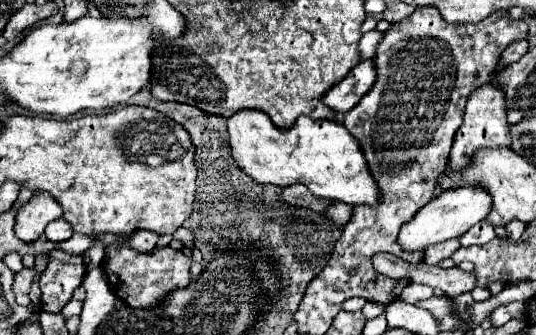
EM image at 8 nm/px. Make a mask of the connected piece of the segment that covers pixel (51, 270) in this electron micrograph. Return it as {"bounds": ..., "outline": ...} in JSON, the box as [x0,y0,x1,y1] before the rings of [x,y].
{"bounds":[41,250,87,314],"outline":[[[61,250],[49,252],[49,264],[41,274],[41,308],[45,312],[57,314],[71,300],[73,290],[81,286],[87,274],[81,256],[71,256]]]}

